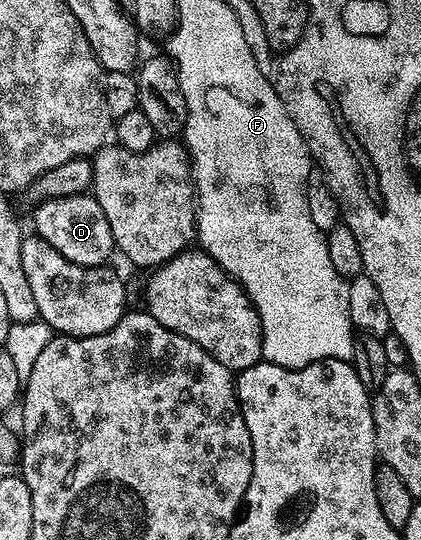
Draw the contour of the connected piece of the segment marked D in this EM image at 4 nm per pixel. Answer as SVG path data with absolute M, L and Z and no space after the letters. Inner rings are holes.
M93 194L73 195L59 199L45 199L37 204L34 210L33 230L56 253L68 257L76 265L85 267L101 267L107 262L106 258L115 254L112 229L108 225L108 217L104 217L104 209L94 199Z

